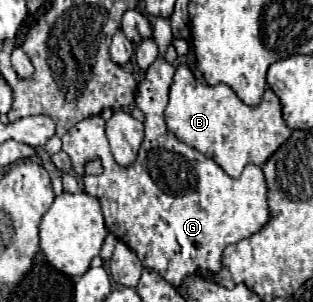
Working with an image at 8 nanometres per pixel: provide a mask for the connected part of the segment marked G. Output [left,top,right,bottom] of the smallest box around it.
[64,17,270,285]

